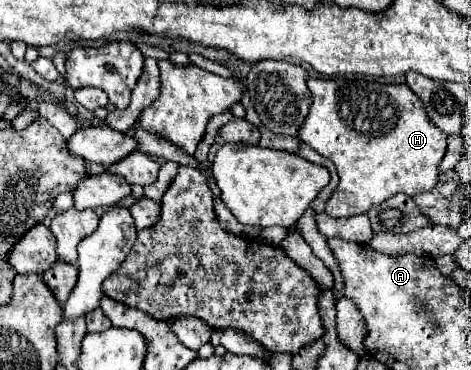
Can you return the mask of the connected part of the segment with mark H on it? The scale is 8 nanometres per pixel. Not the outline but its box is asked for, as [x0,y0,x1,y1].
[298,78,446,218]

